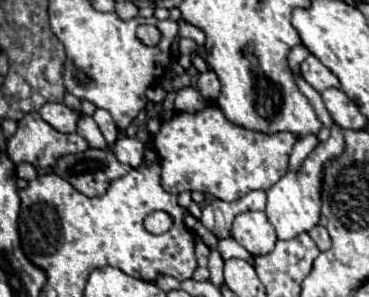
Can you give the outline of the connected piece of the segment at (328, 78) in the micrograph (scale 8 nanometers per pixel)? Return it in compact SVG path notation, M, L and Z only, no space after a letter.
M308 54L308 58L302 62L300 66L302 70L302 78L314 86L314 90L322 92L330 86L340 86L340 80L334 76L334 72L330 72L314 54Z

